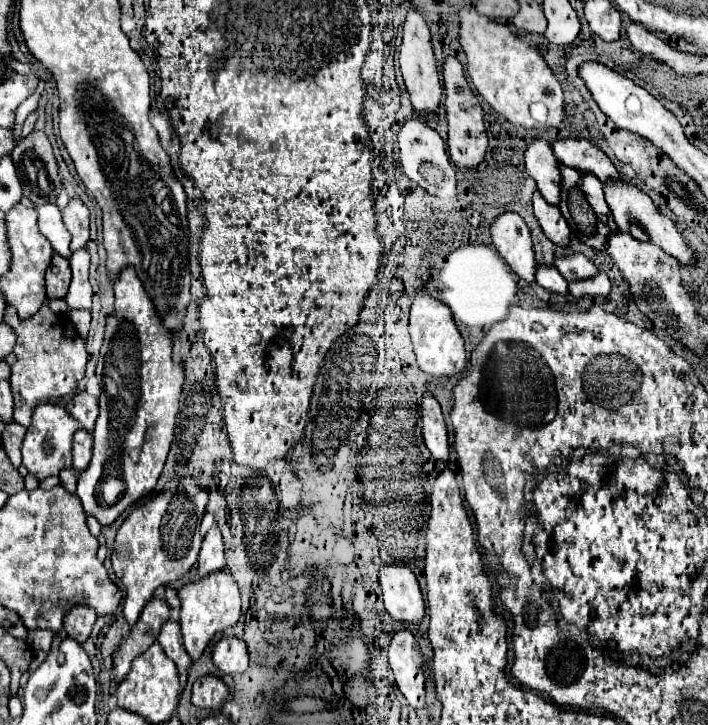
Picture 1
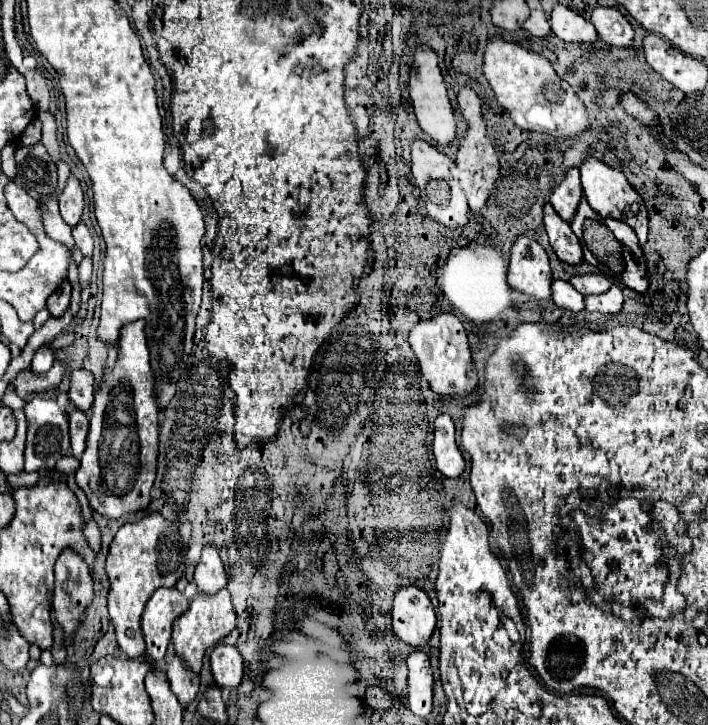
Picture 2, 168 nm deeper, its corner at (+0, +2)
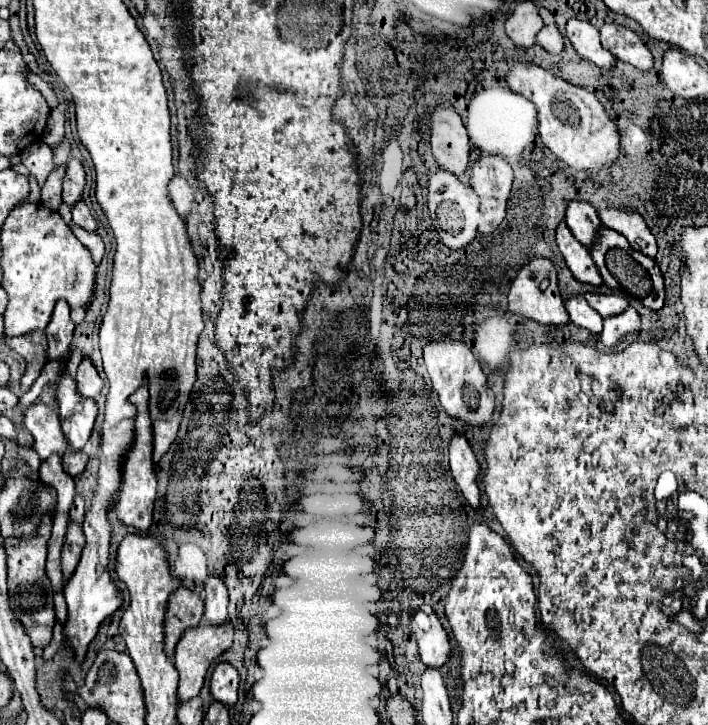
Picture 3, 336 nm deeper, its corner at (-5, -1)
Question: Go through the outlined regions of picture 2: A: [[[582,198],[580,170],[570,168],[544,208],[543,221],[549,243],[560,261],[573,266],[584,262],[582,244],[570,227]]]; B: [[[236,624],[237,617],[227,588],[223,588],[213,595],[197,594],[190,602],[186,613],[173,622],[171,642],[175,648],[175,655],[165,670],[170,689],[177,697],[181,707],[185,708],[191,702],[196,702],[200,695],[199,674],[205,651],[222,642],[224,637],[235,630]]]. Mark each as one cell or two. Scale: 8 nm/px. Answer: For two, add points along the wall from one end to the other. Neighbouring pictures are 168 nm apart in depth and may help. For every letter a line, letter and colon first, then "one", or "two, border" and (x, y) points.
A: two, border (550, 202), (553, 209), (569, 223)
B: two, border (175, 654), (182, 660), (187, 669), (198, 675)

